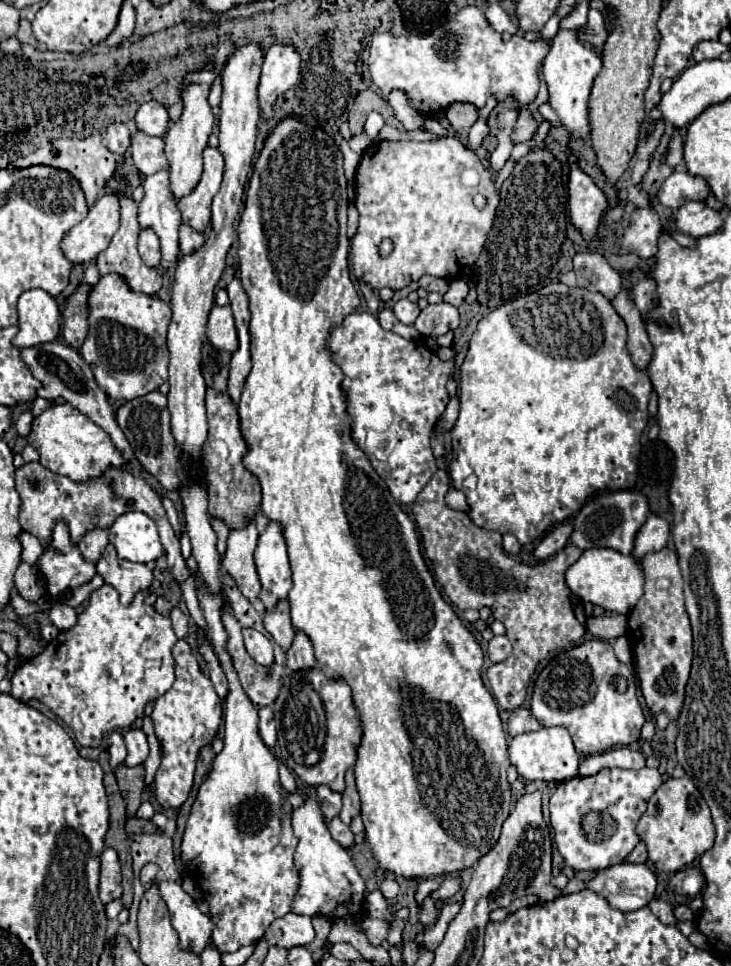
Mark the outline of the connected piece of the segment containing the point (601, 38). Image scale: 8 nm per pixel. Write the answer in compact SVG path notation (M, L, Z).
M590 8L587 16L587 30L581 34L581 40L589 40L591 44L595 44L601 50L605 40L607 40L604 21L602 14L598 10Z

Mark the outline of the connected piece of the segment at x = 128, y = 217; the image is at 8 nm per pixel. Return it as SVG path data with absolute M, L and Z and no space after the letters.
M117 192L117 198L119 198L119 214L121 214L121 222L119 222L119 230L115 232L109 248L105 252L101 252L95 260L97 264L97 270L99 274L109 274L109 272L117 272L117 274L123 274L127 278L127 282L131 284L133 290L137 292L145 292L145 294L151 294L155 296L161 288L161 274L157 268L149 268L145 266L145 262L139 258L139 252L137 252L137 236L141 232L141 226L137 222L137 202L127 196L125 192Z

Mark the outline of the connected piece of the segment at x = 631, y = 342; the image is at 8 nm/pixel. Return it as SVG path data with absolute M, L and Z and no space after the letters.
M621 292L613 300L613 308L617 310L617 314L623 318L625 326L627 326L627 352L631 354L635 368L645 372L651 362L651 356L653 356L653 346L647 338L643 318L641 318L637 306L633 304L633 300L627 296L627 292Z

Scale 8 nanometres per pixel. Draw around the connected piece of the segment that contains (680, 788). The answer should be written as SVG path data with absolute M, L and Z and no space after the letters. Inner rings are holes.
M667 778L661 788L647 802L647 810L637 824L637 836L647 846L649 860L655 868L665 872L677 872L691 864L695 858L711 850L715 844L715 828L711 812L699 790L689 778Z

